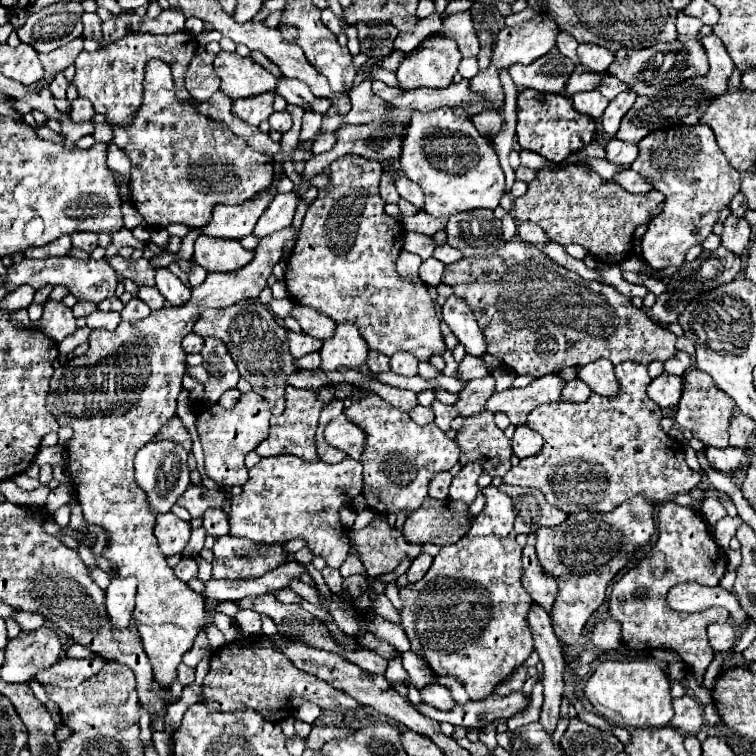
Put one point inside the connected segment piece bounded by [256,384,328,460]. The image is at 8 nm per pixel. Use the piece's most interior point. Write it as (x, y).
(296, 429)

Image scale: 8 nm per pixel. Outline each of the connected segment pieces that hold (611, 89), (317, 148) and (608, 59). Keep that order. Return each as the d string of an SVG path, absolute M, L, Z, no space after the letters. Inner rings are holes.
M610 74L604 76L604 80L600 80L600 88L598 88L598 92L608 100L612 100L616 94L626 92L626 90L628 90L628 86L624 86L622 82L616 82L616 78L612 78Z
M320 134L314 142L312 142L312 152L314 154L322 154L322 152L328 152L332 150L336 144L336 136L334 134Z
M580 44L578 58L580 58L580 64L584 64L584 68L592 68L592 72L606 72L606 68L614 60L614 54L596 44Z

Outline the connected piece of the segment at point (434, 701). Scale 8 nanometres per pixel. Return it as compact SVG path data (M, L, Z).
M430 684L430 686L426 686L422 692L422 700L426 702L426 704L430 704L430 706L434 706L434 708L440 708L440 710L448 710L448 708L454 708L456 706L456 702L454 702L454 698L452 698L452 694L450 694L450 690L446 688L446 686L440 686L440 684Z

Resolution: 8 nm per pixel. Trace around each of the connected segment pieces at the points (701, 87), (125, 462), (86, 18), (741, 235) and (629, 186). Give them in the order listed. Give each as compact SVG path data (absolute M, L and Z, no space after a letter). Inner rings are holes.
M710 34L710 36L702 36L700 44L704 46L704 52L708 56L708 64L710 64L708 74L682 80L678 84L676 92L664 90L662 94L656 94L656 96L638 96L634 106L628 110L628 114L624 116L624 120L620 124L620 130L616 134L618 140L640 142L648 132L658 130L658 128L662 130L662 128L672 128L676 124L698 124L704 108L708 108L708 104L712 104L712 100L716 96L722 96L728 90L728 78L734 70L734 64L730 60L722 40L718 40L714 34Z
M288 226L280 232L274 232L272 236L262 238L260 244L252 250L254 258L248 266L236 272L210 272L200 286L192 288L190 300L182 306L164 306L156 312L150 312L150 316L144 320L122 322L114 332L94 330L88 340L90 348L86 356L70 358L64 366L56 368L50 380L46 408L56 416L60 426L70 426L74 432L70 442L66 444L66 468L72 482L76 482L76 498L82 506L84 520L88 524L98 524L108 534L102 556L118 566L118 576L138 578L134 620L146 656L152 664L154 678L164 688L168 688L170 682L176 678L176 668L182 662L182 654L192 648L200 628L206 624L206 600L204 596L192 592L186 582L176 578L174 570L168 566L164 554L160 552L158 542L152 534L154 516L148 510L146 494L134 482L134 456L176 414L176 400L182 392L182 376L186 372L186 352L180 346L182 338L192 332L192 326L206 308L228 308L240 300L258 298L258 294L268 284L266 280L272 274L274 264L280 262L284 246L294 242L296 238L298 232L294 230L294 226Z
M84 14L82 22L84 22L84 36L100 38L100 42L102 42L102 30L100 30L102 20L96 14Z
M730 216L724 222L724 232L722 232L722 246L728 248L728 252L742 256L744 250L748 248L750 242L750 226L744 218Z
M622 170L622 172L618 172L612 178L612 182L620 184L628 192L650 192L652 190L652 186L640 174L636 174L634 170Z

